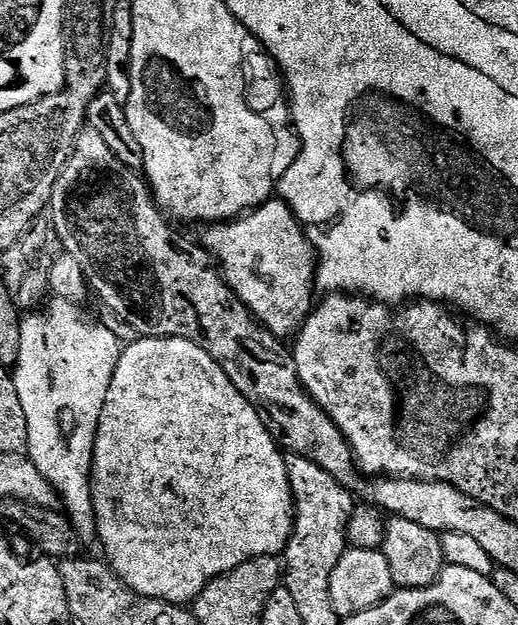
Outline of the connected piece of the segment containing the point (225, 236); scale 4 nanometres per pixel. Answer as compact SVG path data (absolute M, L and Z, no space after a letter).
M271 197L253 211L225 223L207 226L205 231L206 236L200 240L201 246L213 256L216 263L218 258L217 266L222 278L234 290L236 298L250 310L251 316L274 335L293 336L305 322L312 305L310 294L316 291L316 256L314 246L307 241L306 232L289 205L283 203L281 198Z

